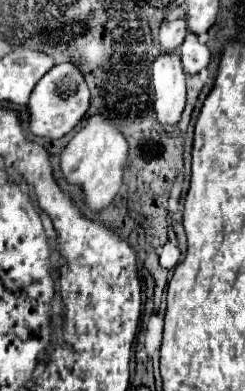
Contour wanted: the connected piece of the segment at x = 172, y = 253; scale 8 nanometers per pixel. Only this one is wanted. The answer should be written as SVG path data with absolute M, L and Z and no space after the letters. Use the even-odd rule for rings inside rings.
M166 242L164 248L162 248L162 254L160 254L160 264L170 270L170 268L174 268L178 264L178 260L180 260L178 246L174 242Z

